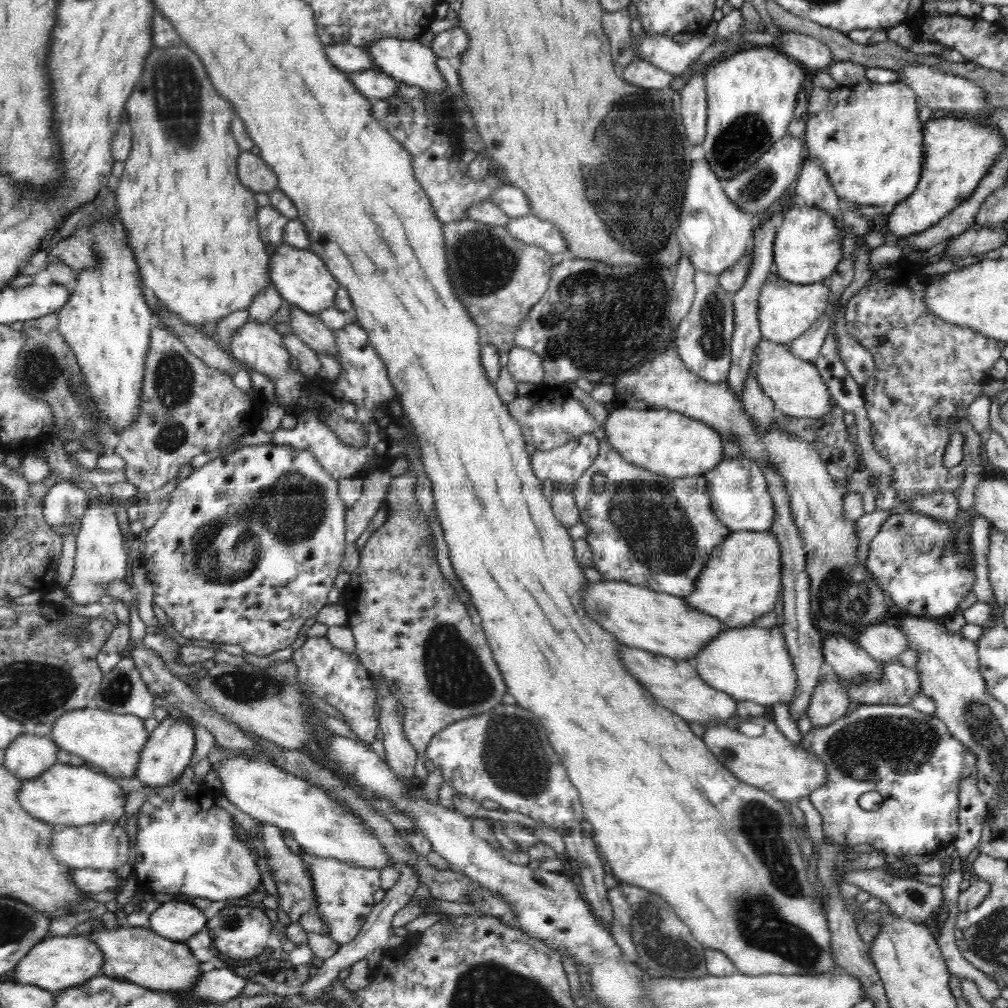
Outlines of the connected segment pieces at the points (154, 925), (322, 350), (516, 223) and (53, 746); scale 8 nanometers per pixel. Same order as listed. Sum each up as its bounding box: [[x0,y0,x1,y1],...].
[[149,900,207,942],[291,306,338,360],[506,214,568,255],[4,733,58,780]]

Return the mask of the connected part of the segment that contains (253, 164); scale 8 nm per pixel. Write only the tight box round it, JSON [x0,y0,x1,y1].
[237,151,278,193]

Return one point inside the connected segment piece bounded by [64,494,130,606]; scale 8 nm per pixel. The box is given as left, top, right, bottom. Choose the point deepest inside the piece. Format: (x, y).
(101, 557)

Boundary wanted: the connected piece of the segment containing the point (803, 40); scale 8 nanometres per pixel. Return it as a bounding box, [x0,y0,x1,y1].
[774,31,835,70]

